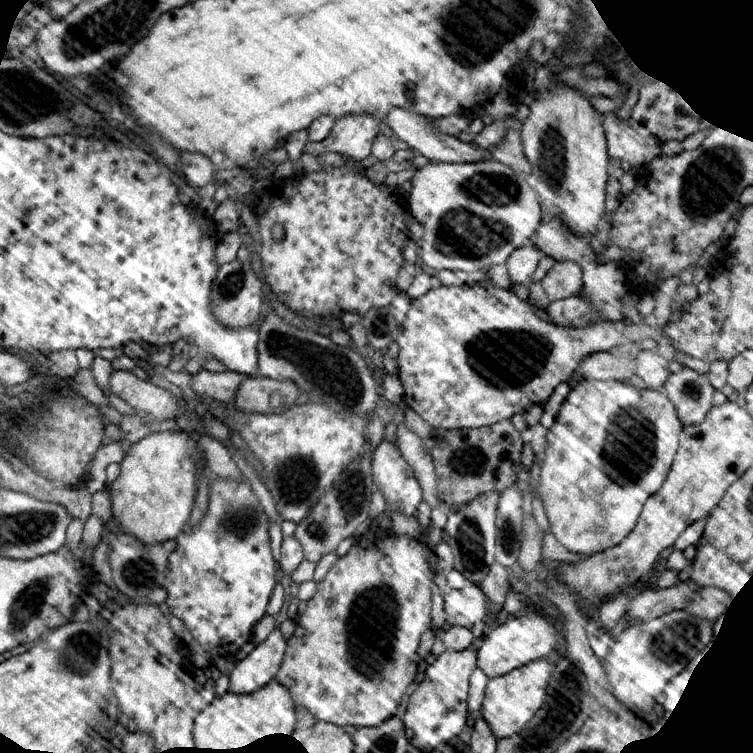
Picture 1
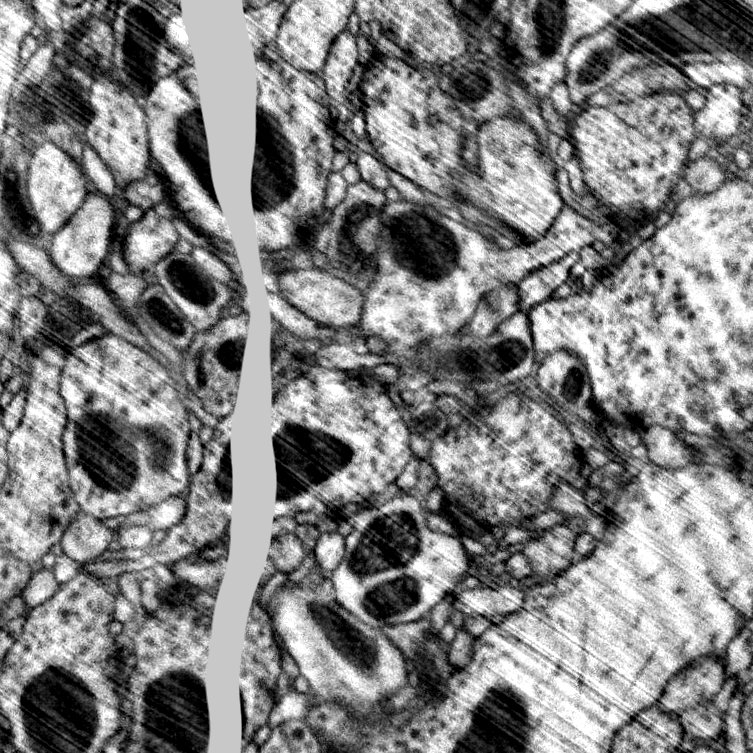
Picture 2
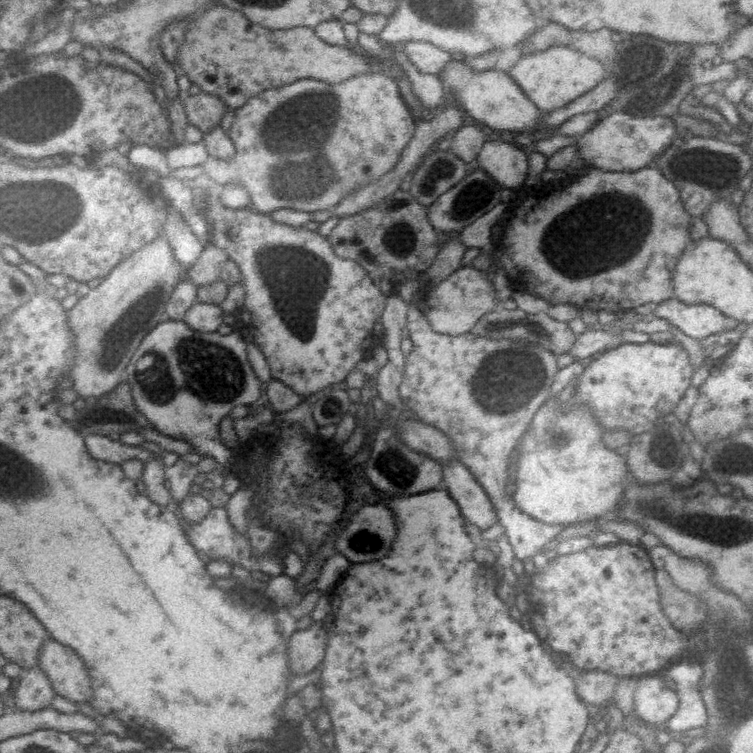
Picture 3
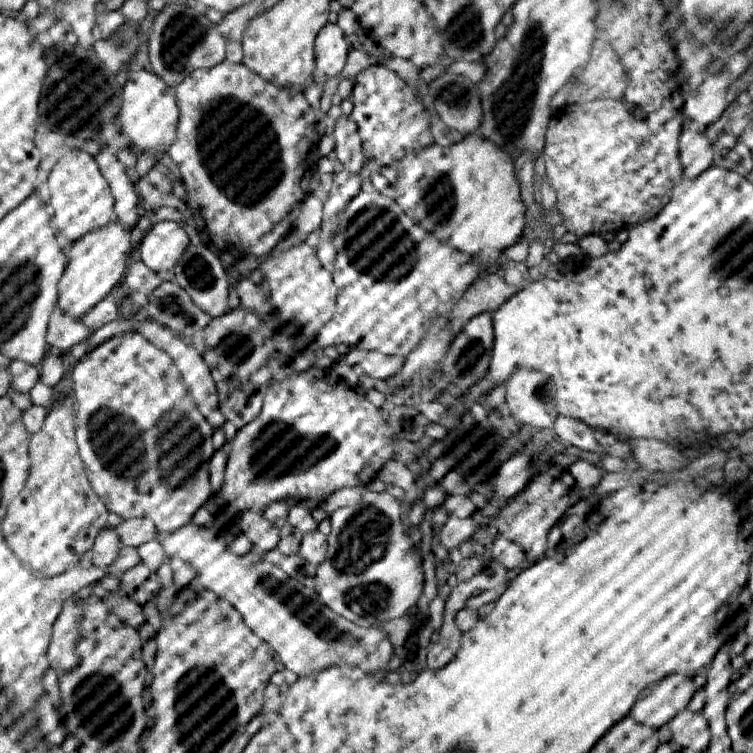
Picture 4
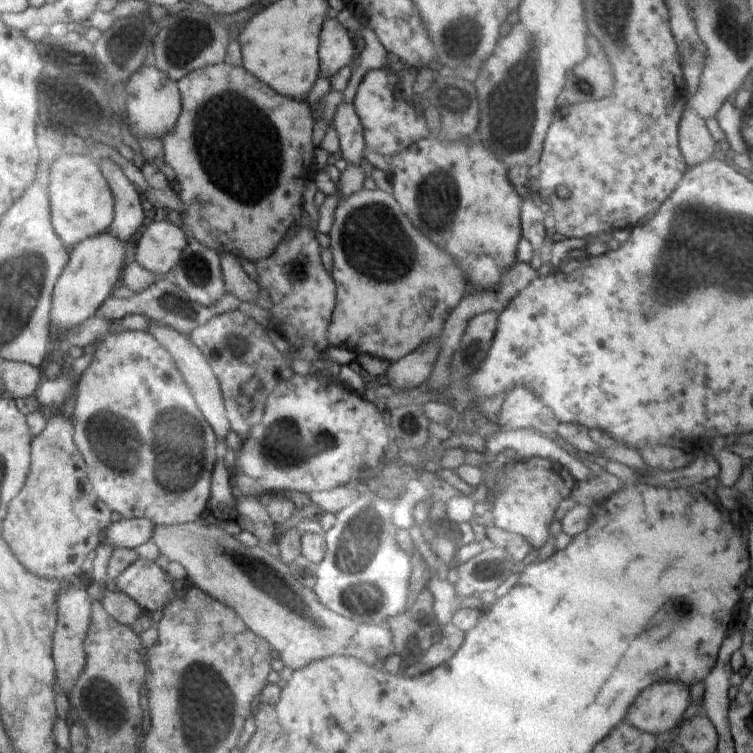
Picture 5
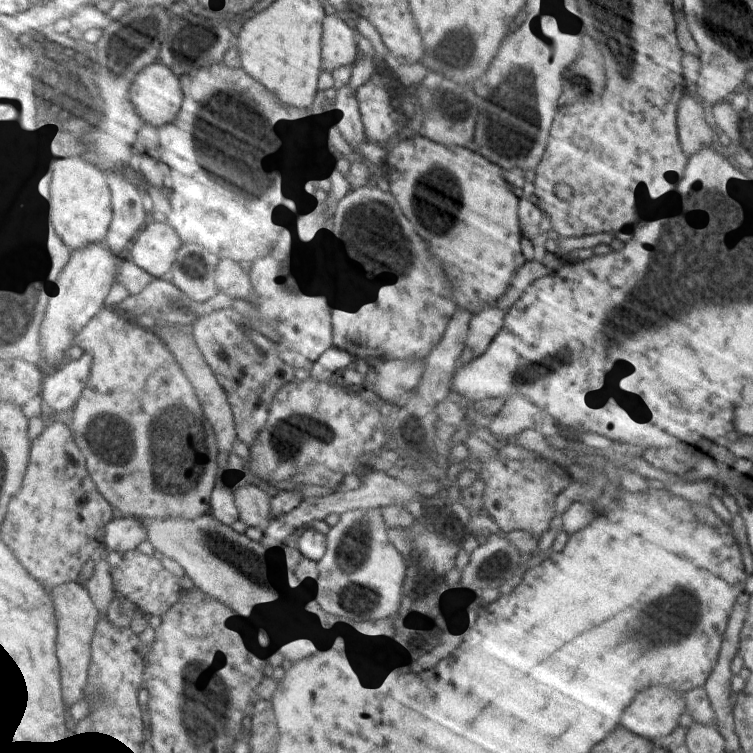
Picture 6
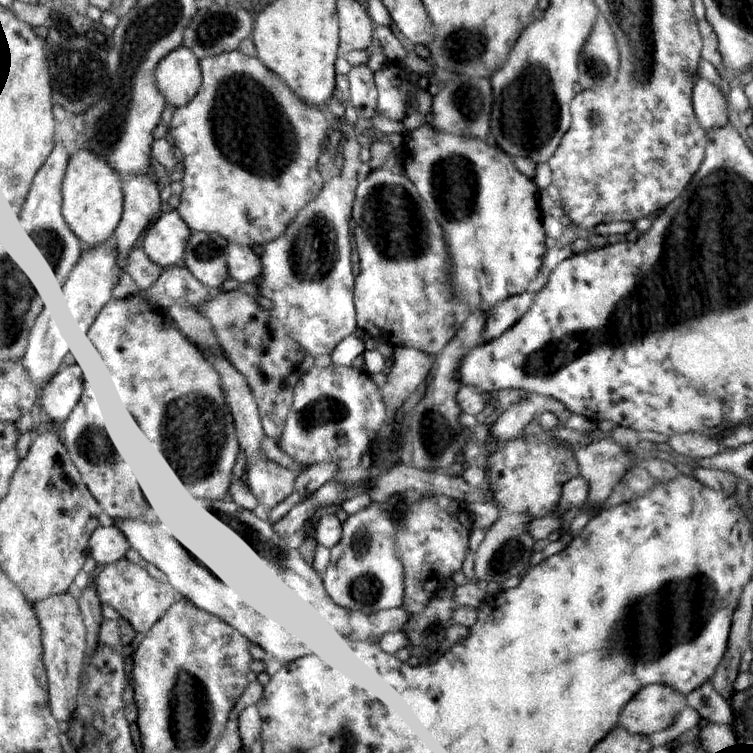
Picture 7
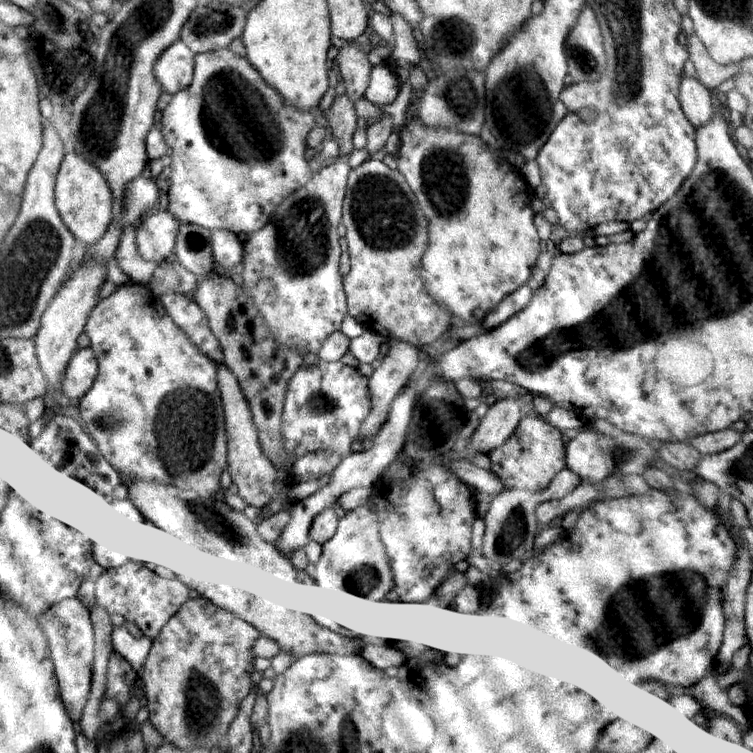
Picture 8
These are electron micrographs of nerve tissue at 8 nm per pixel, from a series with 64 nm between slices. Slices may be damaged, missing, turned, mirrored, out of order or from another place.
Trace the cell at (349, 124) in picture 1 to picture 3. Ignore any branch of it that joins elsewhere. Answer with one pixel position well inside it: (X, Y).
(212, 538)

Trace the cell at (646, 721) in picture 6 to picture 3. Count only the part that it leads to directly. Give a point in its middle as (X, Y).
(69, 679)

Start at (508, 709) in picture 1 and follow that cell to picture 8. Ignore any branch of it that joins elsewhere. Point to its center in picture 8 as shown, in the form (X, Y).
(84, 200)

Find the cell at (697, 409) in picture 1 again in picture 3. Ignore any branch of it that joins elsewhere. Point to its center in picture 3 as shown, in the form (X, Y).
(206, 112)

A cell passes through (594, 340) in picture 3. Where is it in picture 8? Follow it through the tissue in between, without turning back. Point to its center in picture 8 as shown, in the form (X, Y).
(353, 67)

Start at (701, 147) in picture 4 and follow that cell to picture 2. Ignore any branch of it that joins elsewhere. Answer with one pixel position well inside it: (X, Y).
(703, 177)

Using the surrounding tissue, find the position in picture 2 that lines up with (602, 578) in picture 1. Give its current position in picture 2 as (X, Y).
(56, 331)

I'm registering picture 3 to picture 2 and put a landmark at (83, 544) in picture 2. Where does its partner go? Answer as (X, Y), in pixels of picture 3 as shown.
(203, 112)

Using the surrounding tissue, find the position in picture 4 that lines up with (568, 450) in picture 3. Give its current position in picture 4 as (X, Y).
(454, 187)

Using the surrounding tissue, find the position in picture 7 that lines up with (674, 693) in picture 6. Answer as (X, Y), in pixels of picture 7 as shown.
(681, 687)

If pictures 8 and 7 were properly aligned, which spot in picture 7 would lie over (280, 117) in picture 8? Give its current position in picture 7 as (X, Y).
(289, 122)

